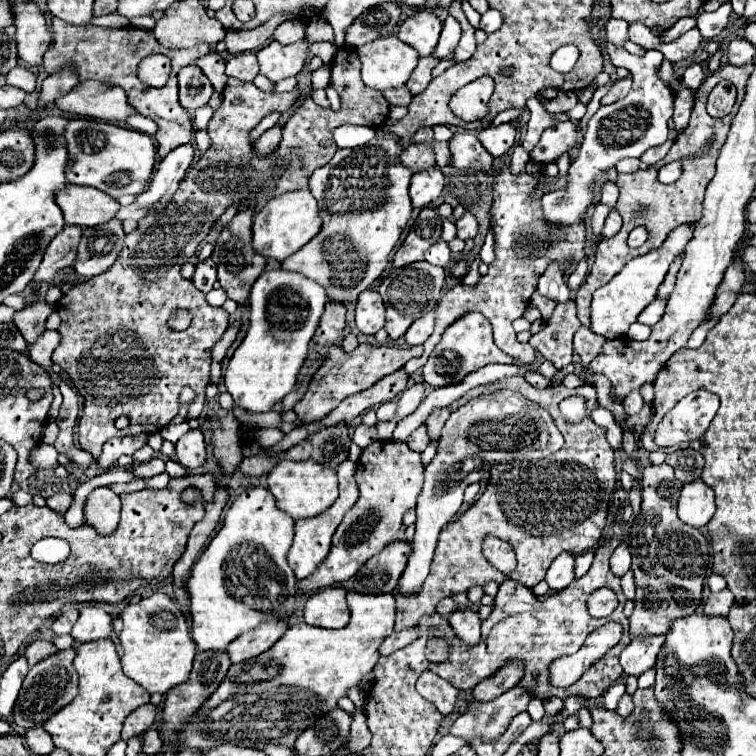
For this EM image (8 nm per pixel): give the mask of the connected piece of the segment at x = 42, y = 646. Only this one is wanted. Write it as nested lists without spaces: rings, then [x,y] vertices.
[[[34,640],[26,648],[26,660],[30,666],[38,664],[44,656],[50,656],[50,654],[54,654],[54,648],[50,648],[50,642],[44,642],[44,640]]]

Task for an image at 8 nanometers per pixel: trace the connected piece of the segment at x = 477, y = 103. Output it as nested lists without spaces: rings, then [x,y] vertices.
[[[482,76],[478,80],[466,84],[464,88],[460,88],[452,96],[453,113],[458,118],[466,120],[466,122],[474,122],[474,120],[486,118],[488,100],[492,96],[492,90],[494,90],[494,82],[488,76]]]

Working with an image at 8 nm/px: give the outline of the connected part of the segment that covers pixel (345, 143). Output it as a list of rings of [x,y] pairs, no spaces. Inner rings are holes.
[[[340,126],[334,130],[334,140],[338,148],[358,148],[368,144],[374,136],[376,130],[368,126]]]

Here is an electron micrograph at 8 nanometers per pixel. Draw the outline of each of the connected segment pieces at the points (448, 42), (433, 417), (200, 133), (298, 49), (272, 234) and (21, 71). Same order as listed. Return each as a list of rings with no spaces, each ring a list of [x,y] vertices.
[[[448,16],[444,20],[444,28],[442,28],[440,40],[438,40],[436,48],[434,48],[434,58],[450,58],[452,52],[454,52],[454,48],[460,42],[460,34],[462,34],[460,24],[452,16]]]
[[[440,408],[440,410],[436,410],[436,412],[432,412],[432,414],[428,416],[426,428],[428,428],[428,436],[430,436],[432,442],[440,438],[440,430],[442,430],[444,422],[448,420],[448,416],[450,416],[450,410],[448,410],[448,408]]]
[[[196,130],[196,136],[194,136],[194,148],[196,148],[196,154],[204,154],[210,146],[210,136],[206,130]]]
[[[298,40],[296,44],[282,46],[280,42],[270,42],[258,52],[258,62],[260,62],[260,74],[270,78],[272,82],[278,82],[288,76],[296,76],[302,72],[304,64],[308,62],[310,54],[320,56],[324,64],[330,64],[336,56],[336,46],[328,42],[316,42],[308,44],[306,40]]]
[[[294,190],[268,200],[268,204],[254,216],[252,244],[254,250],[264,258],[274,258],[278,262],[284,262],[290,254],[308,244],[320,232],[320,228],[322,228],[322,218],[318,216],[318,206],[312,192]]]
[[[16,66],[16,68],[12,68],[10,72],[8,72],[8,84],[10,86],[14,86],[14,88],[22,88],[24,92],[34,92],[36,90],[36,76],[30,72],[30,70],[26,70],[26,68],[22,68],[22,66]]]

